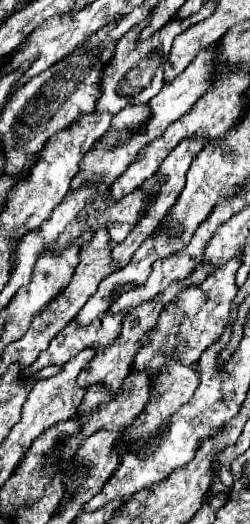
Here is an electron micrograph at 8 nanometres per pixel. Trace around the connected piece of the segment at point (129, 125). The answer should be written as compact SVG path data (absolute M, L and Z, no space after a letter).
M131 104L113 116L109 128L115 128L117 132L135 132L135 128L143 128L147 116L151 116L147 104Z

